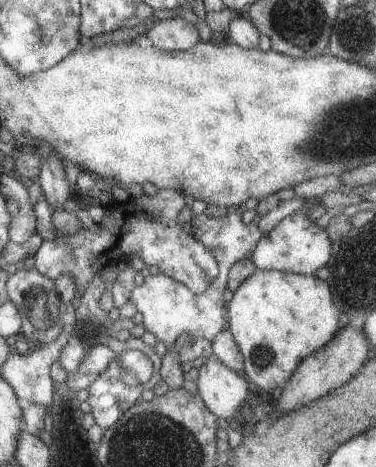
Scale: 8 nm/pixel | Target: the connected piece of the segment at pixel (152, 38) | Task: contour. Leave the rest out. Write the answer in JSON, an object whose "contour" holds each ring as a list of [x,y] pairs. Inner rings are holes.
{"contour":[[[168,18],[143,29],[145,39],[167,51],[185,51],[199,43],[197,25],[183,18]]]}

